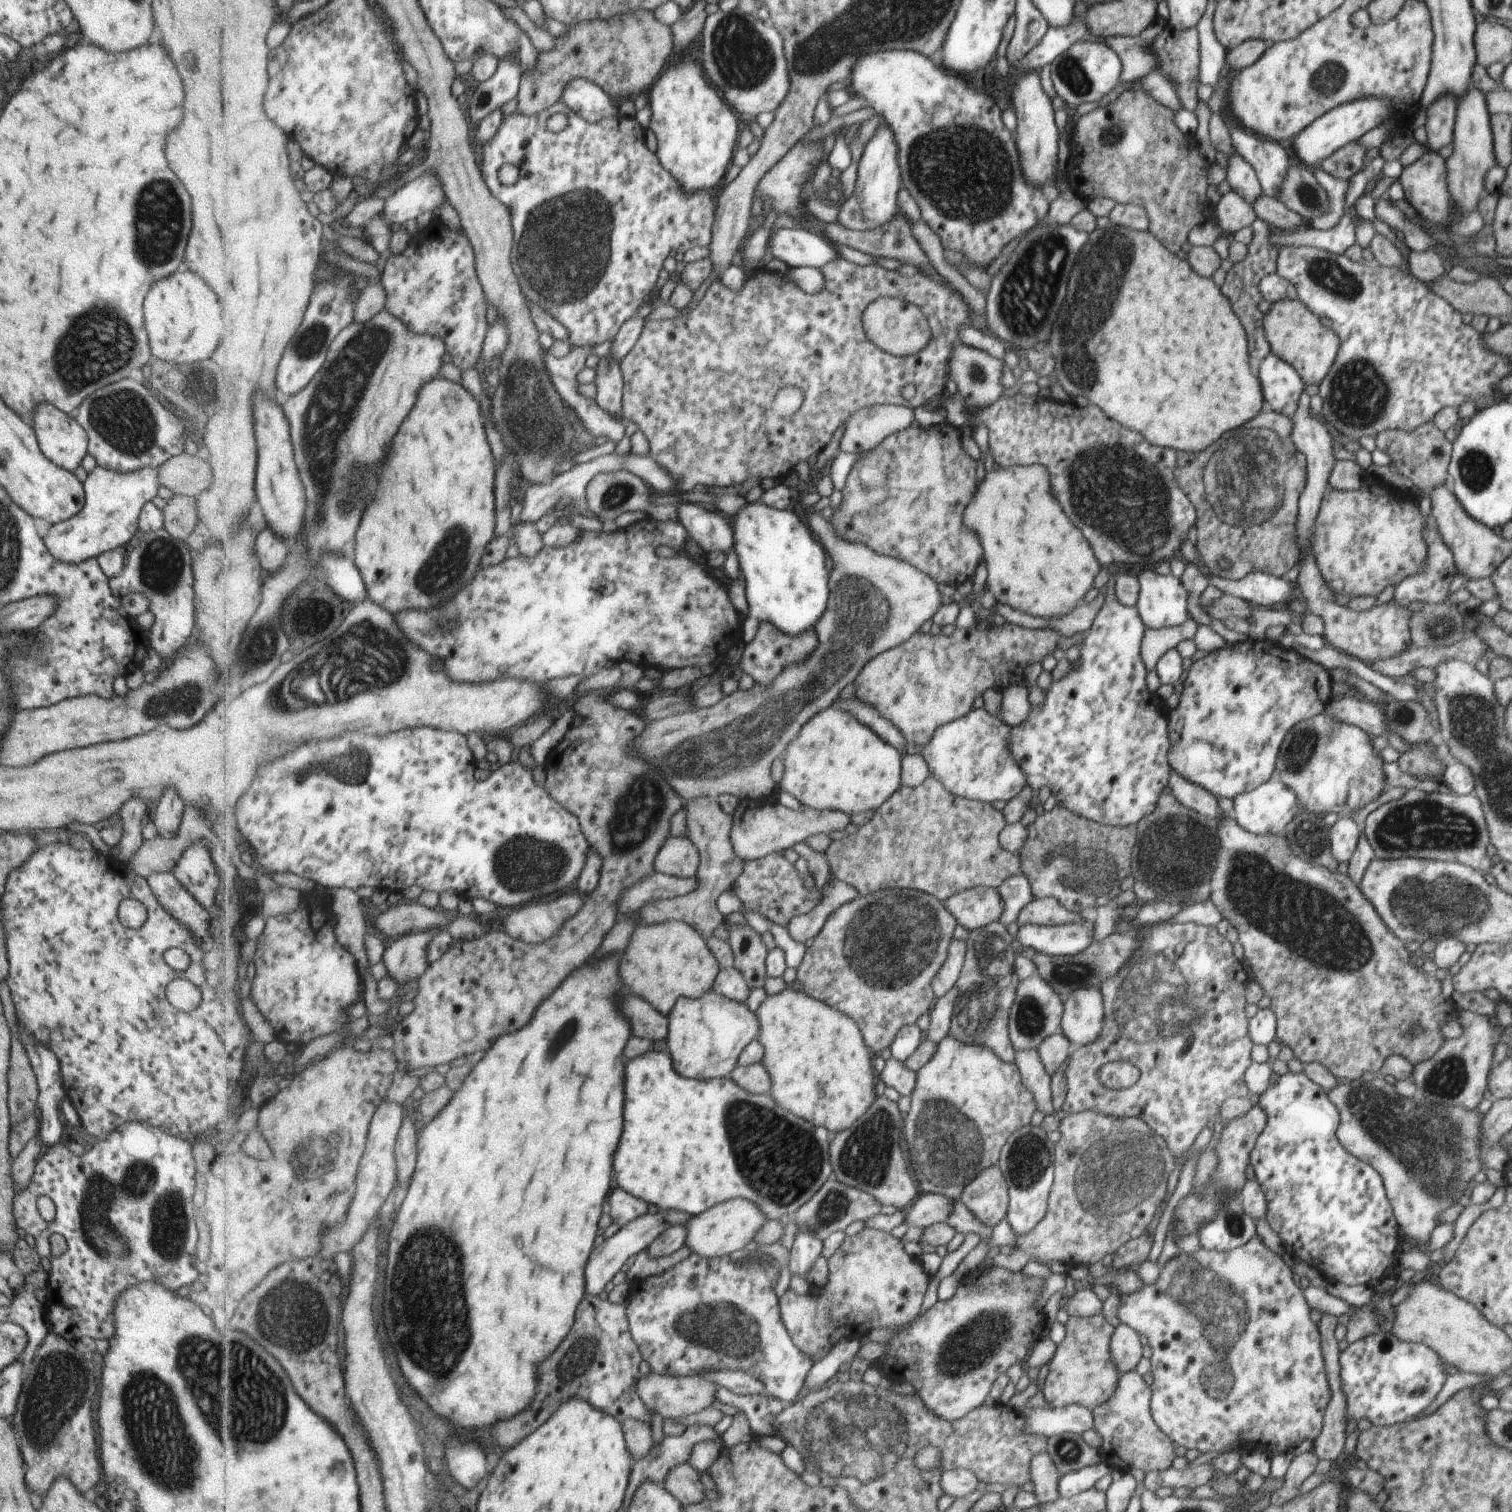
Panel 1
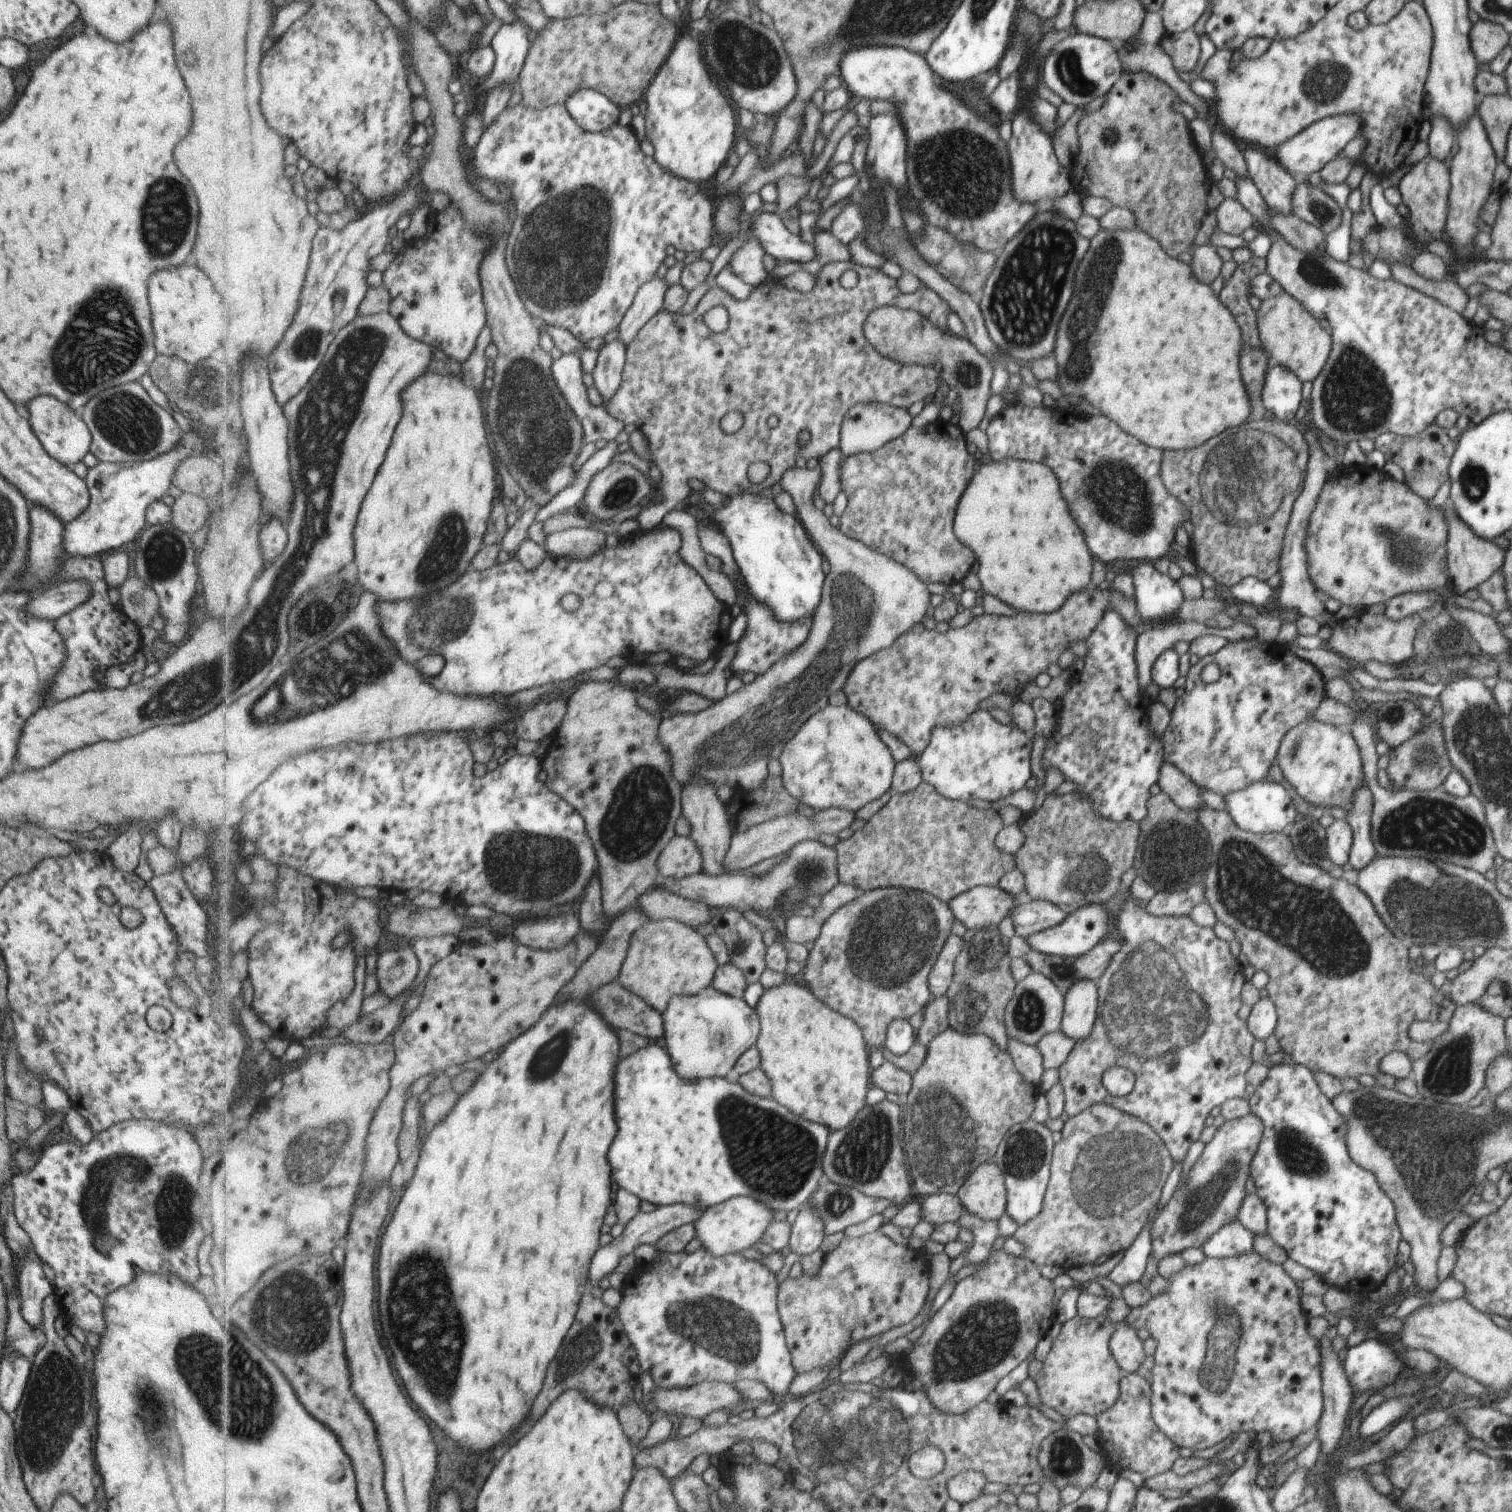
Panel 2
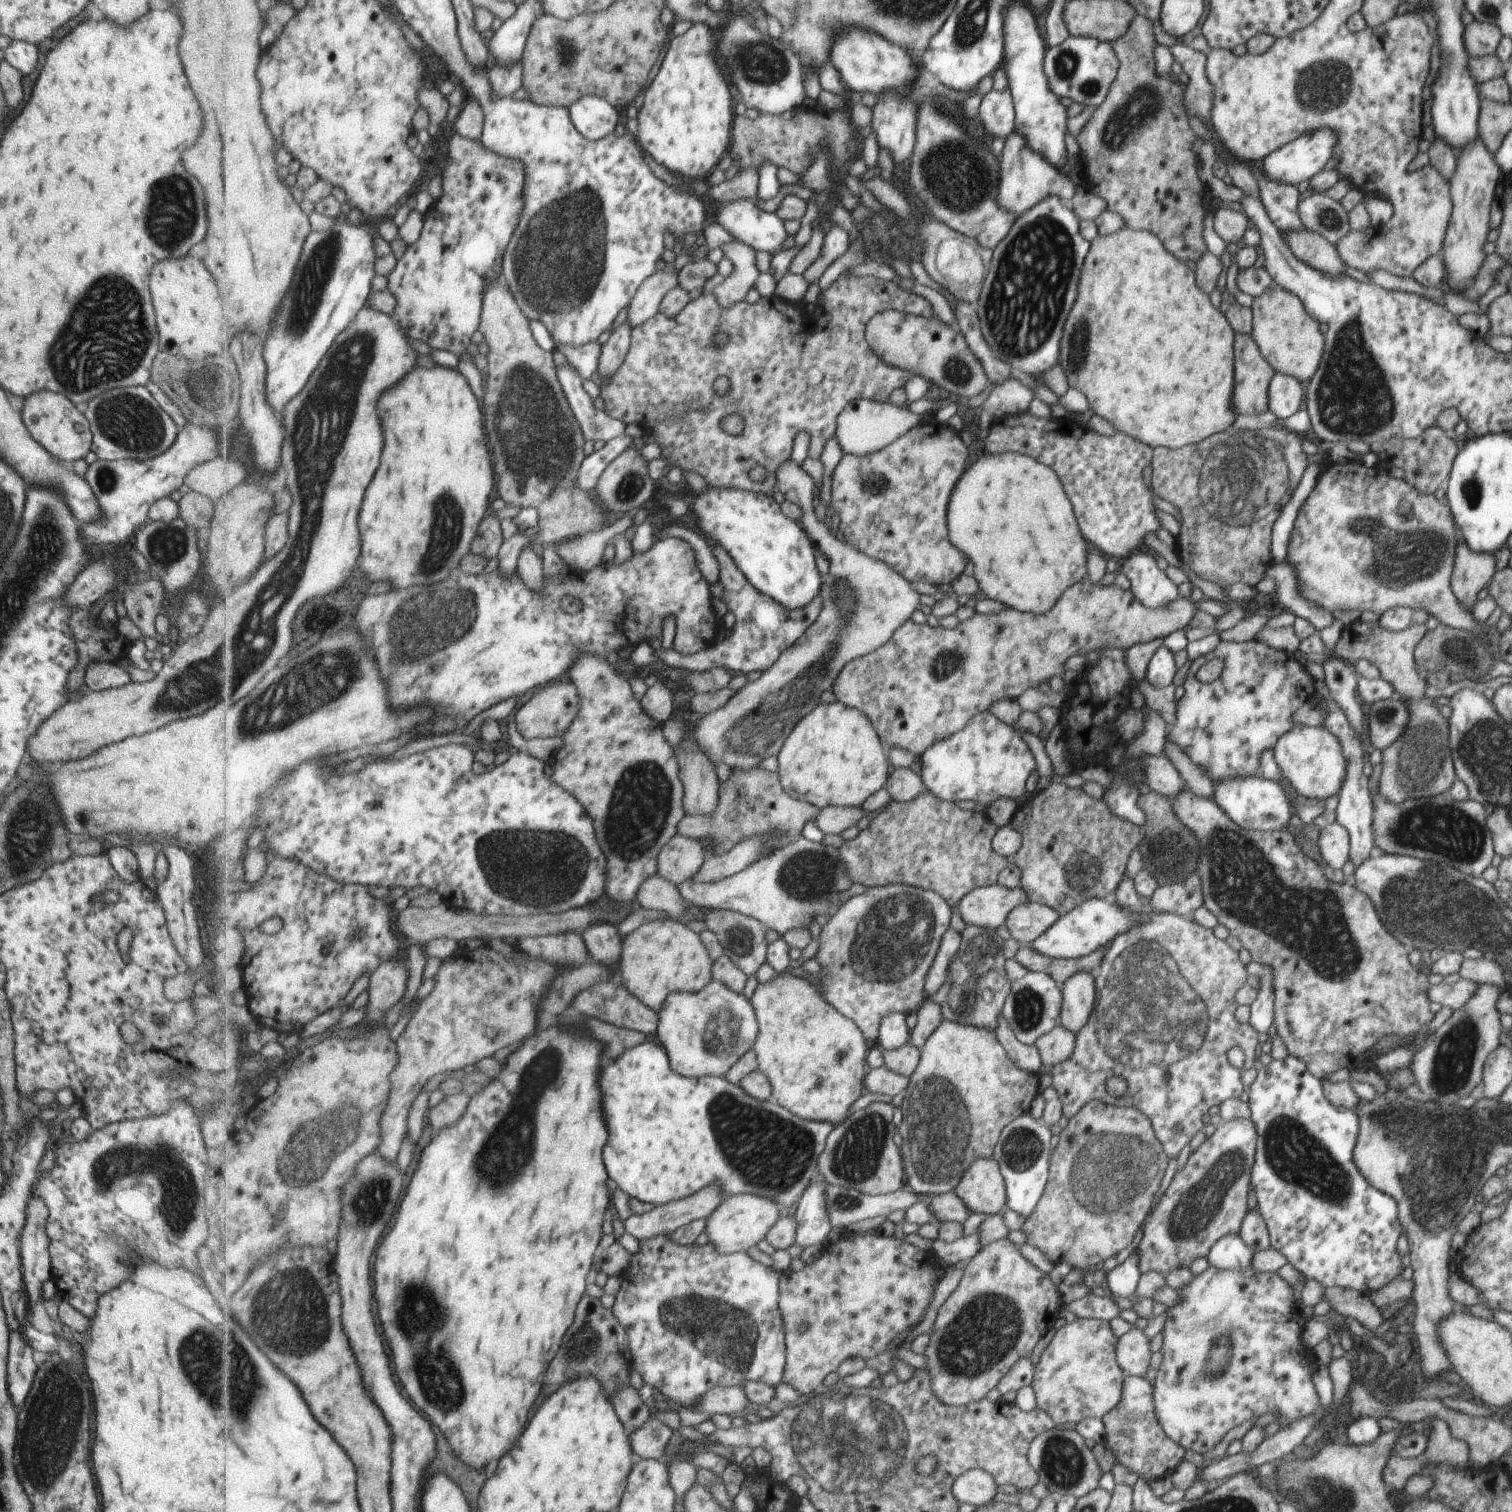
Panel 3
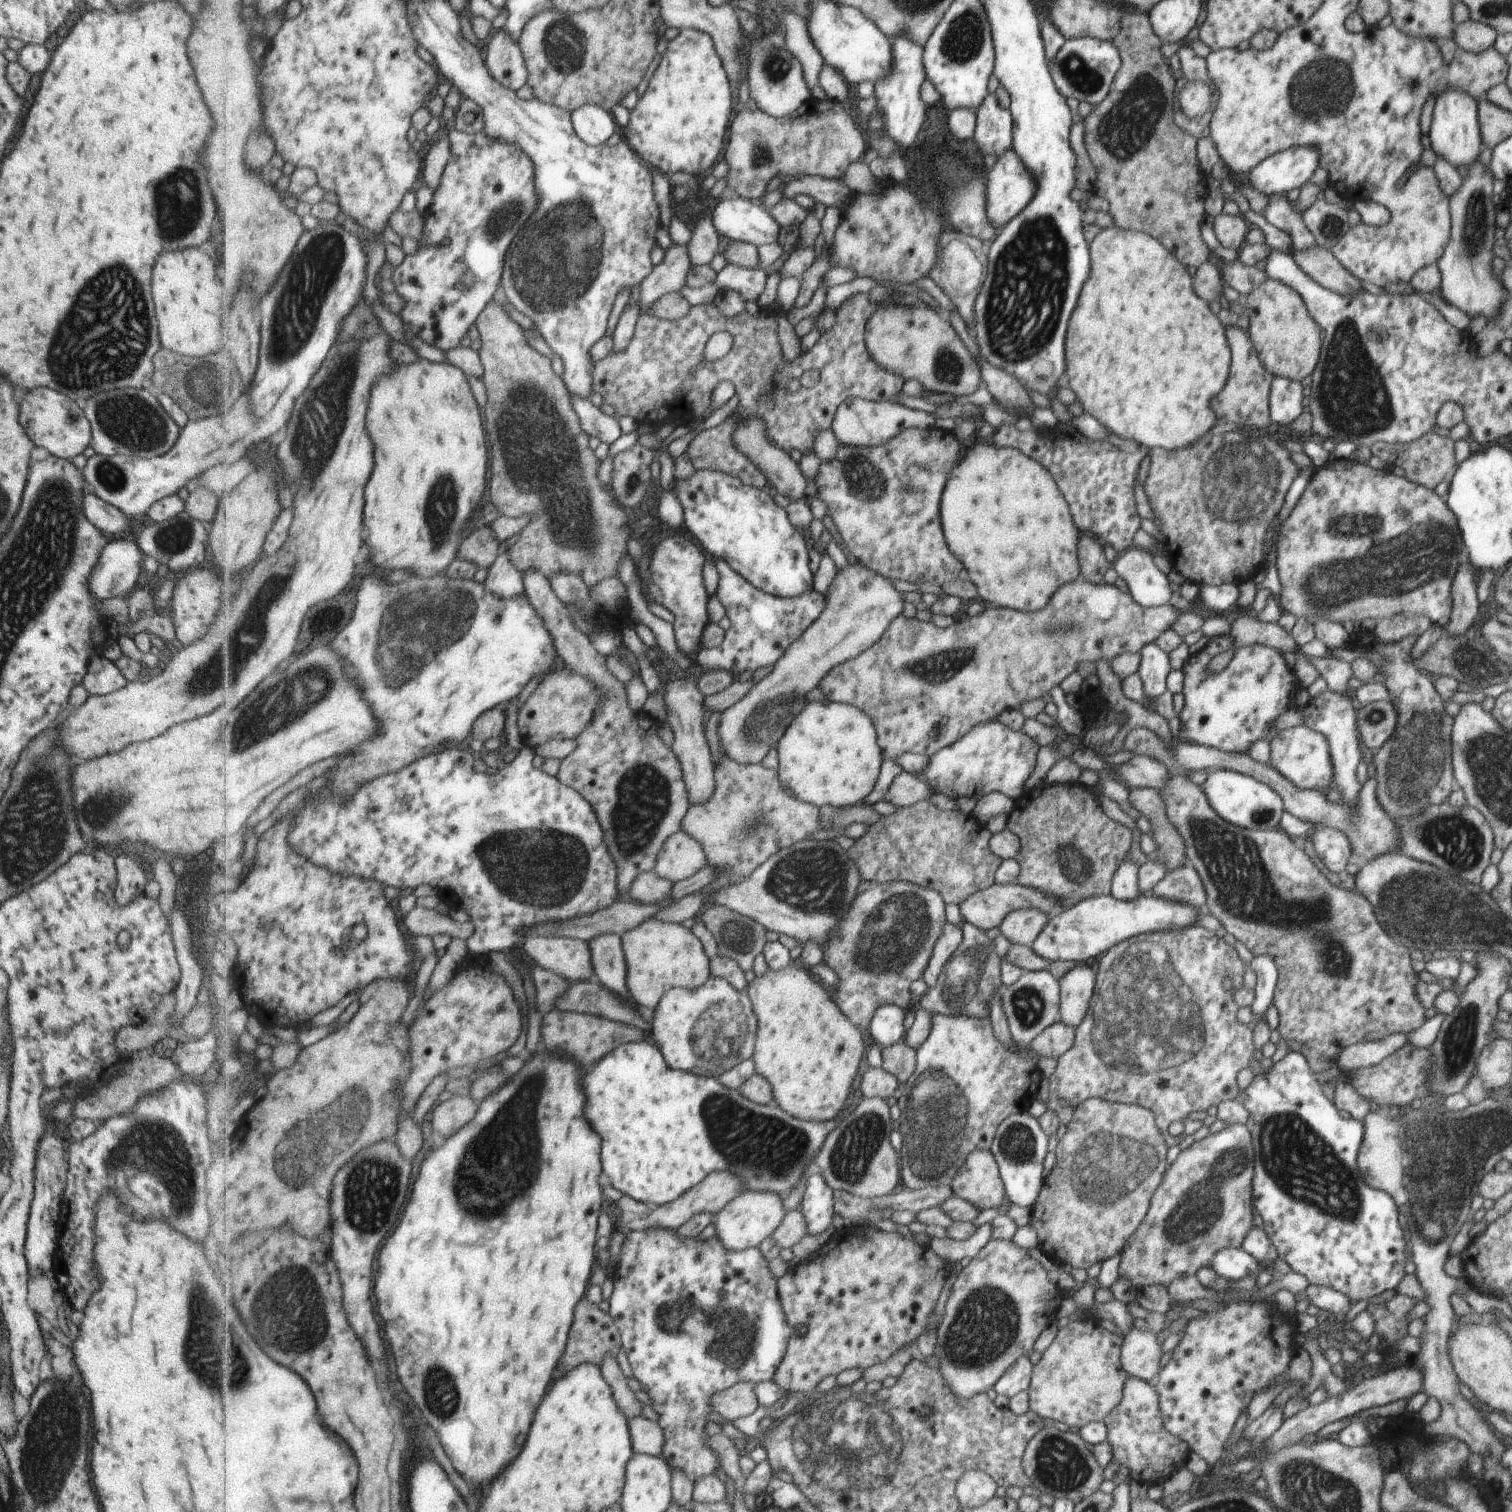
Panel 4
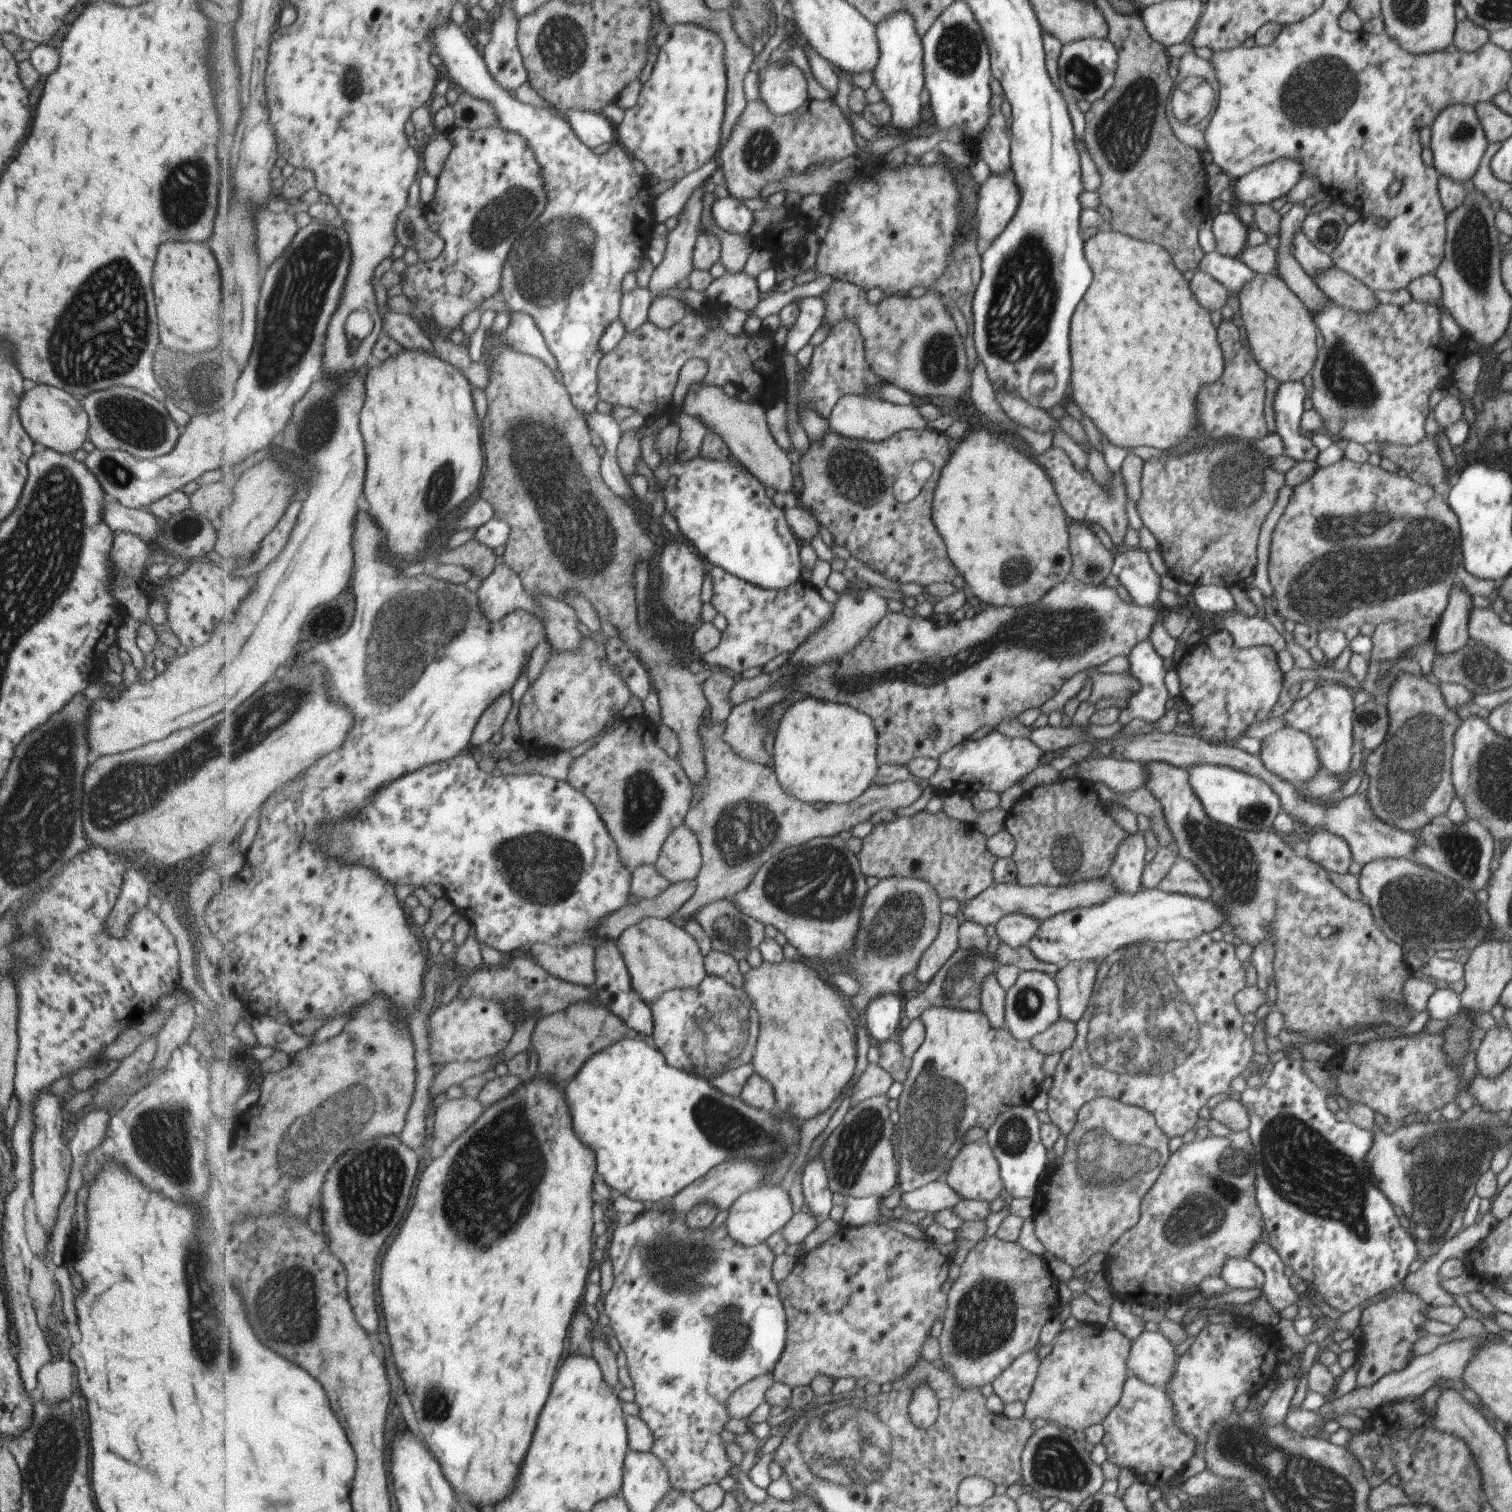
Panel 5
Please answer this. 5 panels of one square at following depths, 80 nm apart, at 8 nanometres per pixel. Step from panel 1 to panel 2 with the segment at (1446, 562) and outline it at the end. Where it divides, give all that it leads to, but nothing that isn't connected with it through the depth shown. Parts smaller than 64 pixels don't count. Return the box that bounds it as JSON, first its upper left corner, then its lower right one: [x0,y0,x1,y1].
[1382,591,1438,622]

